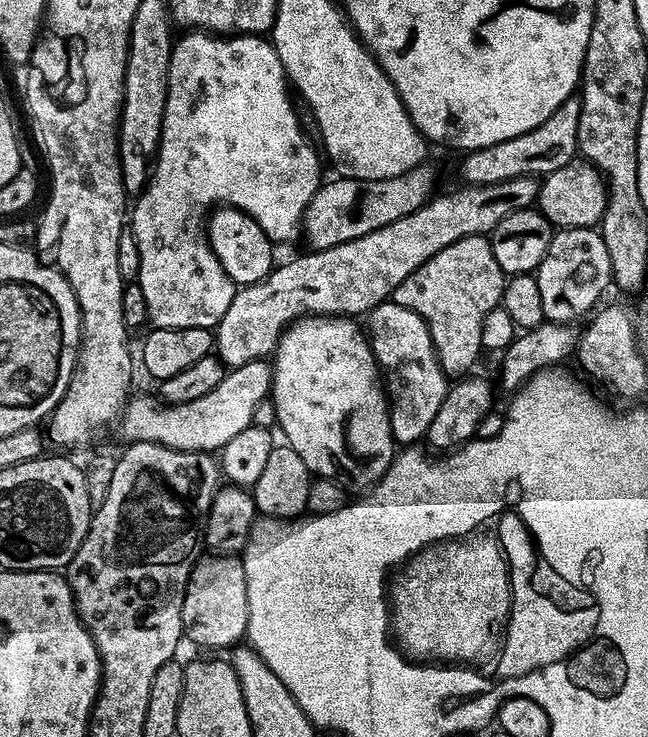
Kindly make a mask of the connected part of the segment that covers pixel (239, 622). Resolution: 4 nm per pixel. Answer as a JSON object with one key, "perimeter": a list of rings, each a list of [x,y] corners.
{"perimeter":[[[204,554],[193,563],[182,606],[182,626],[184,636],[200,648],[228,650],[245,639],[248,631],[246,570],[239,555]]]}

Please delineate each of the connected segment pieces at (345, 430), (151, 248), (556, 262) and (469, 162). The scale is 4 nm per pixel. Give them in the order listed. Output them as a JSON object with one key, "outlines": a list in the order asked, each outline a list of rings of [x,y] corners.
{"outlines":[[[[347,316],[305,317],[289,324],[276,343],[271,361],[271,399],[276,407],[276,423],[284,427],[287,447],[300,454],[309,473],[349,489],[368,490],[379,484],[391,466],[394,441],[382,373],[365,329],[356,324],[359,323]]],[[[188,30],[183,35],[172,45],[160,148],[144,191],[135,197],[136,205],[131,205],[130,227],[138,242],[138,283],[146,298],[151,327],[212,330],[222,314],[230,310],[237,285],[222,270],[222,262],[218,262],[208,245],[206,217],[217,206],[241,208],[262,226],[269,240],[299,237],[304,211],[322,183],[321,153],[312,149],[300,125],[300,116],[292,105],[290,81],[271,39],[260,34],[213,34],[199,30]]],[[[596,228],[559,229],[552,237],[550,250],[546,250],[546,258],[542,258],[534,275],[542,294],[544,319],[558,324],[582,321],[584,315],[587,317],[601,303],[600,295],[607,290],[608,284],[610,288],[613,283],[610,254]]],[[[573,94],[542,126],[530,130],[526,134],[518,134],[518,138],[510,138],[506,142],[498,142],[489,148],[477,148],[469,151],[464,160],[464,176],[469,185],[498,184],[503,180],[513,180],[516,176],[534,176],[543,178],[549,172],[562,170],[562,166],[577,159],[578,118],[580,117],[580,98]]]]}

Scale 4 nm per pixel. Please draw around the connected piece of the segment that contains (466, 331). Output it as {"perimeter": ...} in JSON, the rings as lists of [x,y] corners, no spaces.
{"perimeter":[[[487,235],[467,236],[418,266],[393,290],[390,300],[414,310],[427,322],[445,376],[464,378],[482,356],[482,322],[501,303],[505,283],[506,273],[498,266],[498,258],[494,258],[491,239]]]}

